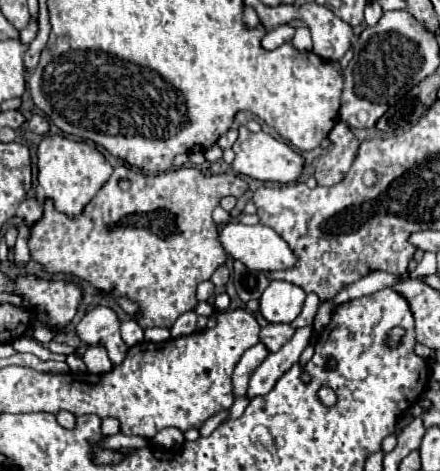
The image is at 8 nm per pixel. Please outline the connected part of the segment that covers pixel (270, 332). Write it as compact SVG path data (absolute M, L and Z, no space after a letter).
M265 325L261 329L261 343L267 345L269 351L279 351L291 337L293 337L295 329L291 325Z

